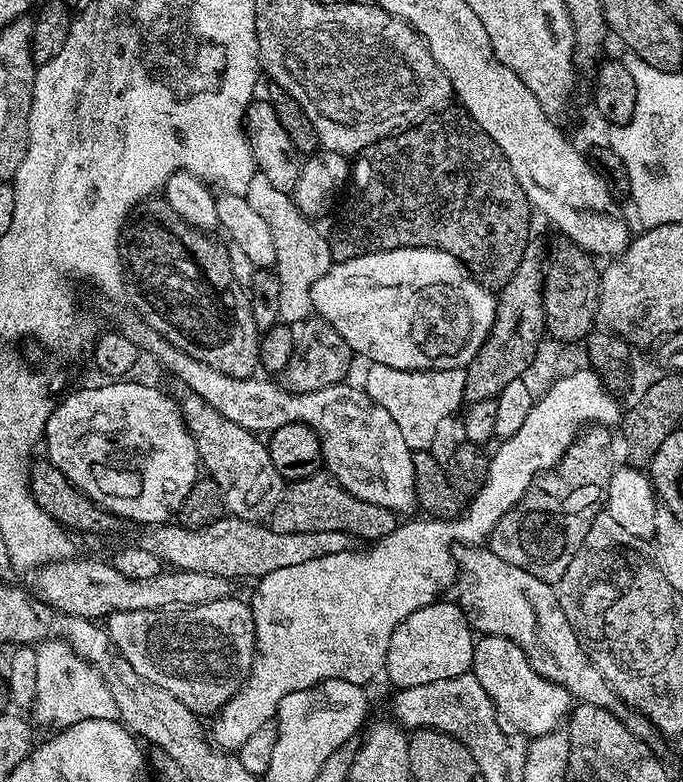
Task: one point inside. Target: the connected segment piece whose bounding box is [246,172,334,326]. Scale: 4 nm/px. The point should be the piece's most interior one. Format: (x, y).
(302, 253)

